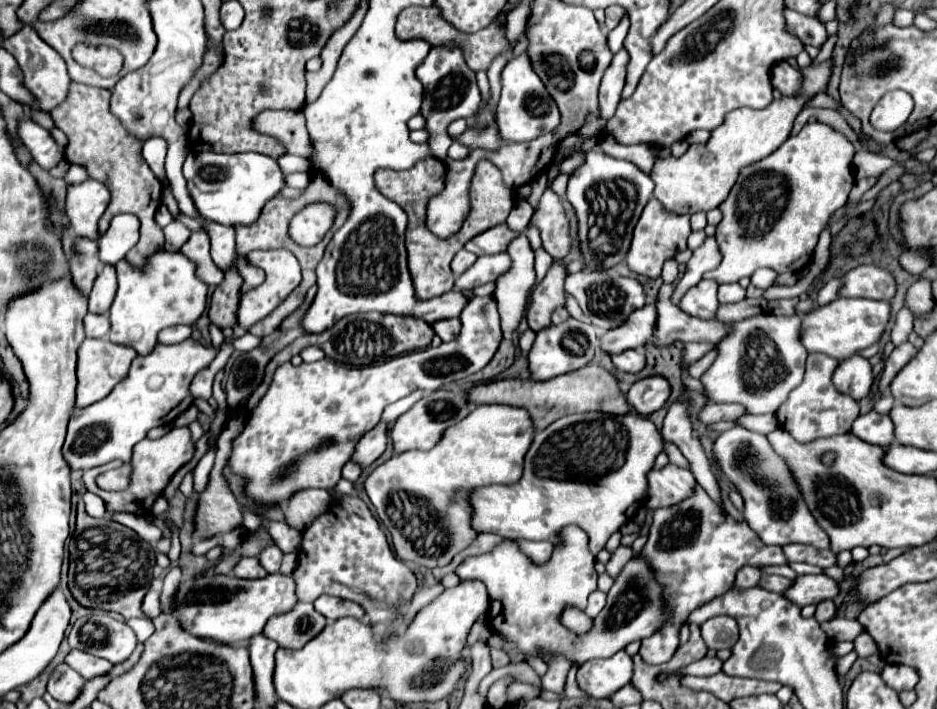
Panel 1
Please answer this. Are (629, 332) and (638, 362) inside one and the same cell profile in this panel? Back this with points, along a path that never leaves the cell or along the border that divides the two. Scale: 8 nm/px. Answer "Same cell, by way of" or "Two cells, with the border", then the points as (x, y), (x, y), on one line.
Two cells, with the border (608, 357), (611, 354), (620, 354), (621, 352), (625, 352), (625, 350), (643, 349)

